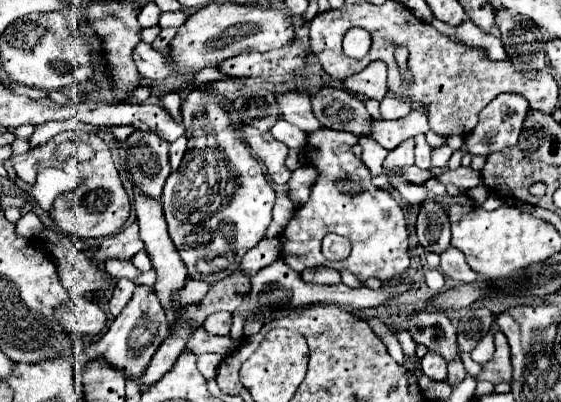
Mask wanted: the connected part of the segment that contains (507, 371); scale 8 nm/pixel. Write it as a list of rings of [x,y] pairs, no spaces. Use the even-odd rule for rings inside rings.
[[[495,332],[495,356],[483,366],[481,378],[499,384],[499,382],[511,382],[511,376],[513,376],[513,366],[511,366],[507,338],[503,332]]]

